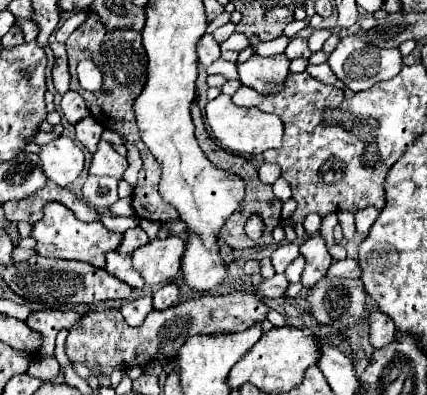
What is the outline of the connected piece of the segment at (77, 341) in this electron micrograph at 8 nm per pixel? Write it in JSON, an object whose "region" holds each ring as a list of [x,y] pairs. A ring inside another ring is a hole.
{"region":[[[231,292],[225,296],[203,296],[199,300],[187,300],[163,312],[153,310],[145,322],[137,328],[131,328],[119,310],[101,310],[89,312],[77,322],[67,336],[67,356],[71,362],[79,362],[87,368],[101,366],[101,376],[109,376],[113,368],[131,368],[131,366],[147,366],[155,360],[155,354],[161,350],[167,360],[177,356],[177,350],[185,344],[187,338],[195,334],[219,334],[219,332],[243,332],[251,328],[251,324],[263,322],[271,308],[263,304],[255,294],[239,294]]]}

